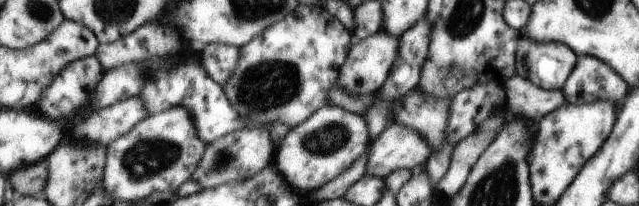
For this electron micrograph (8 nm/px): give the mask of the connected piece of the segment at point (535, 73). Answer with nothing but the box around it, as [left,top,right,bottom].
[516,35,576,90]

